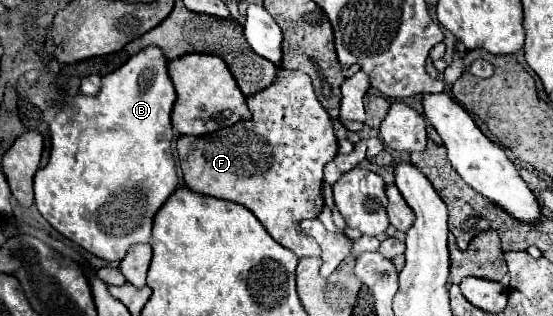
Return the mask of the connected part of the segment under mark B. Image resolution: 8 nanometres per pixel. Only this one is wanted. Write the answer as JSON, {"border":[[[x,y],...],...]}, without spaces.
{"border":[[[144,47],[120,69],[102,79],[98,95],[76,95],[68,99],[50,121],[50,161],[34,175],[36,207],[42,217],[66,239],[110,263],[118,263],[130,245],[150,241],[154,215],[178,185],[170,151],[174,137],[170,111],[176,101],[176,89],[168,75],[168,61],[160,47]]]}

